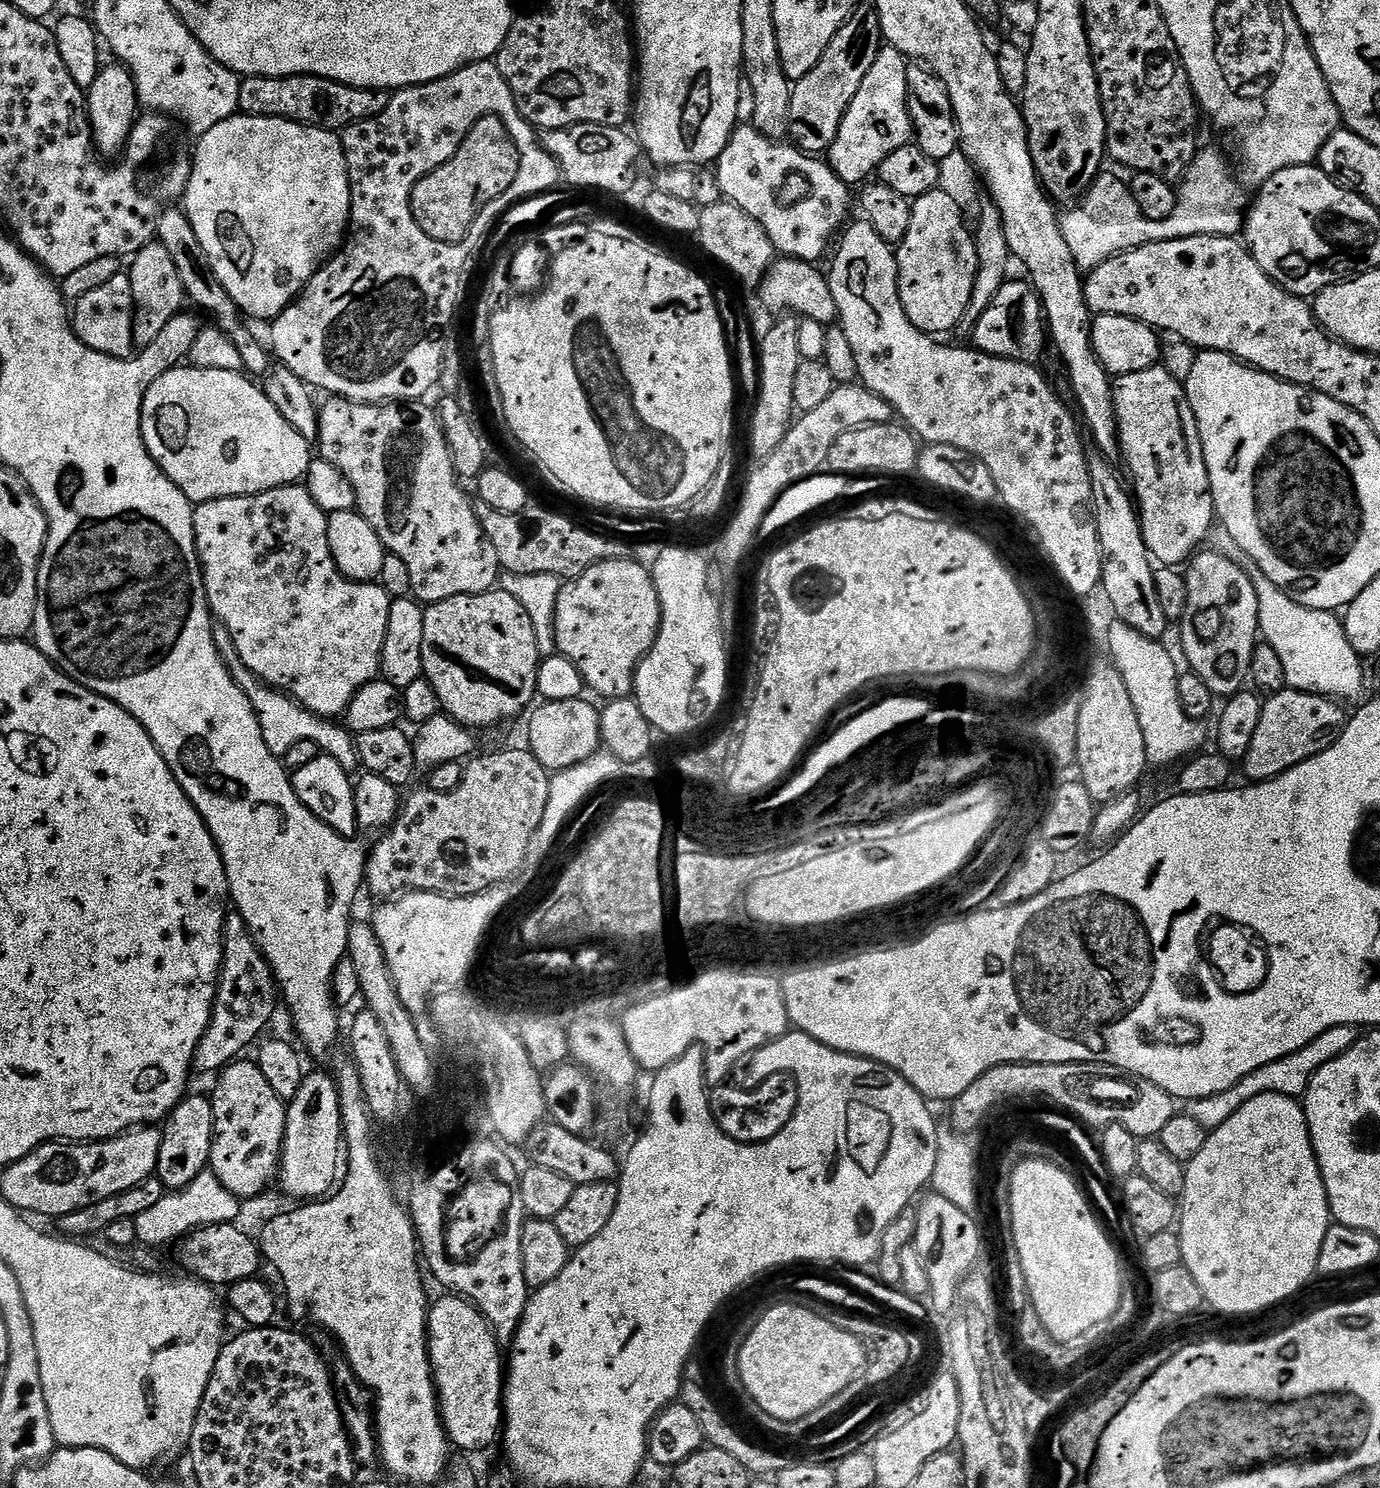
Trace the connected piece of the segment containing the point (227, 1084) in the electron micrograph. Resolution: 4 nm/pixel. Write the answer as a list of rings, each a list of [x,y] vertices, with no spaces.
[[[240,1058],[219,1073],[220,1081],[210,1092],[214,1106],[216,1133],[212,1143],[210,1170],[241,1201],[260,1196],[268,1183],[277,1179],[284,1155],[284,1135],[288,1125],[286,1102],[274,1094],[259,1063]]]

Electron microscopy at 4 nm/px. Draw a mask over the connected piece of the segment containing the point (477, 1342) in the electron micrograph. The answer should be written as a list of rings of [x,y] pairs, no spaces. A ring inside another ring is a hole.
[[[444,1294],[440,1301],[433,1303],[428,1309],[428,1354],[432,1358],[432,1374],[436,1382],[436,1398],[440,1402],[440,1419],[444,1422],[444,1430],[448,1434],[451,1447],[453,1449],[461,1448],[464,1452],[480,1452],[483,1448],[488,1448],[492,1443],[497,1443],[498,1437],[502,1432],[502,1401],[504,1398],[504,1385],[506,1383],[506,1364],[500,1360],[502,1345],[496,1341],[496,1336],[492,1332],[492,1327],[488,1324],[488,1319],[484,1317],[469,1300],[463,1296],[455,1294]]]

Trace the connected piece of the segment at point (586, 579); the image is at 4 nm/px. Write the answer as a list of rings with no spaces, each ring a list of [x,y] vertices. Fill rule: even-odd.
[[[632,558],[603,560],[590,566],[581,576],[569,580],[558,594],[555,617],[556,651],[565,656],[582,674],[585,685],[605,701],[627,700],[633,695],[636,668],[654,646],[660,629],[660,595],[647,567],[635,564]]]

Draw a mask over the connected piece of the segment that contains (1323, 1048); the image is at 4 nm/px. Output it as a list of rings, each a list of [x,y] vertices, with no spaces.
[[[1351,1024],[1326,1028],[1321,1036],[1314,1038],[1314,1042],[1310,1042],[1302,1050],[1281,1060],[1270,1062],[1270,1066],[1262,1066],[1258,1070],[1254,1070],[1254,1074],[1246,1074],[1246,1078],[1242,1078],[1242,1082],[1230,1086],[1230,1090],[1219,1092],[1210,1098],[1187,1101],[1186,1115],[1194,1118],[1194,1122],[1200,1123],[1202,1127],[1211,1130],[1222,1126],[1222,1122],[1226,1122],[1226,1118],[1230,1118],[1234,1114],[1234,1110],[1246,1106],[1246,1102],[1250,1102],[1250,1098],[1258,1098],[1258,1094],[1273,1092],[1293,1098],[1303,1097],[1304,1092],[1310,1086],[1310,1078],[1314,1078],[1314,1074],[1318,1070],[1322,1070],[1322,1066],[1326,1066],[1326,1062],[1334,1062],[1334,1058],[1338,1058],[1338,1054],[1346,1054],[1346,1050],[1350,1050],[1350,1046],[1354,1046],[1357,1039],[1357,1029]]]

